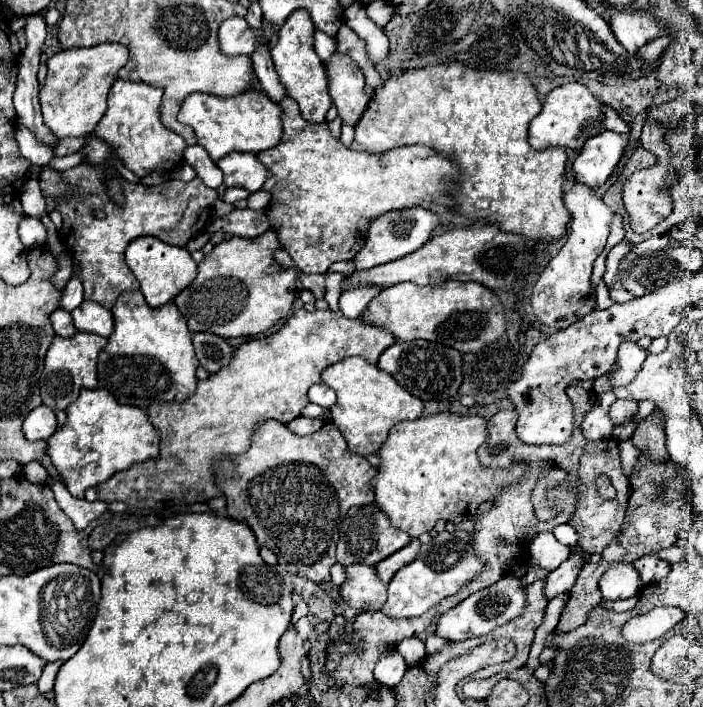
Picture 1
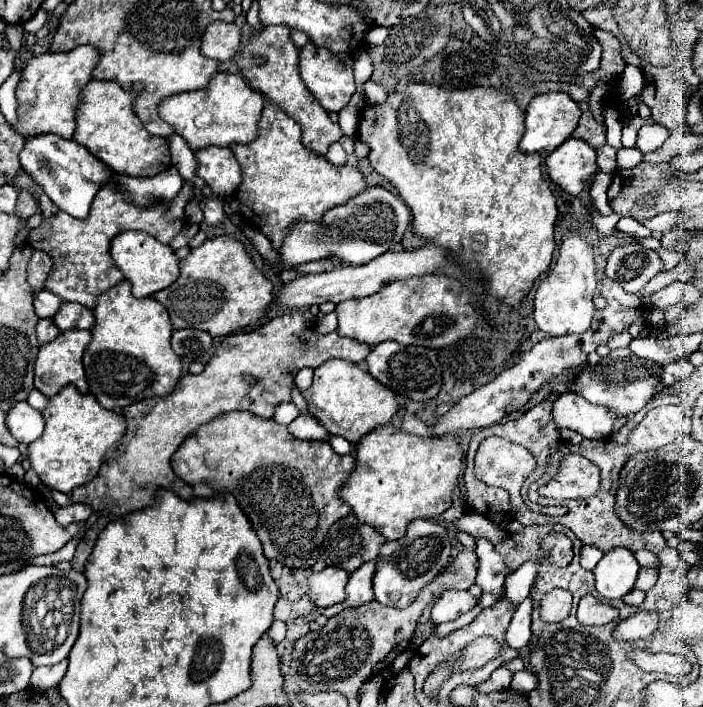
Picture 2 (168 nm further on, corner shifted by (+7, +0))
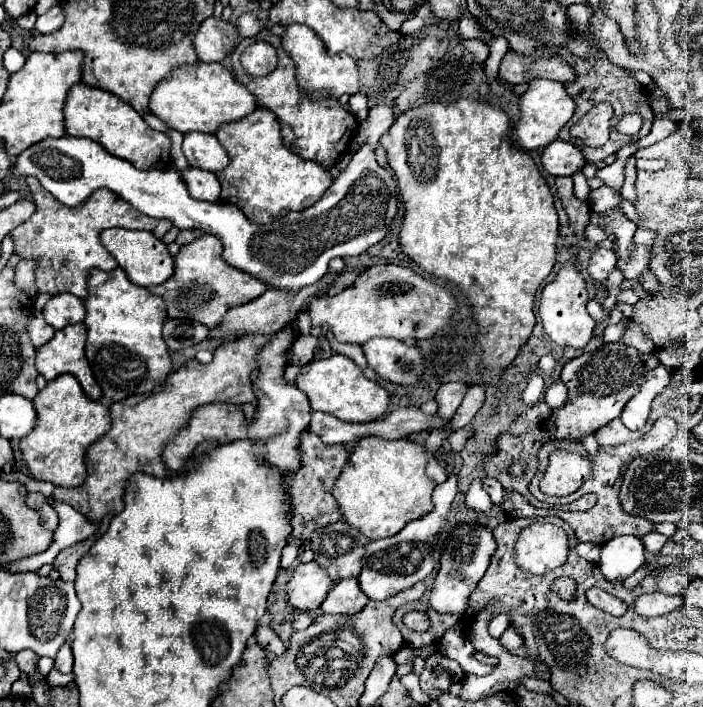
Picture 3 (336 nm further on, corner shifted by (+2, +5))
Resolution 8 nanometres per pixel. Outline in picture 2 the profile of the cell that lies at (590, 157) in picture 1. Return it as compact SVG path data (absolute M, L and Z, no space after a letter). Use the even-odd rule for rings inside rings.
M568 139L546 157L548 177L570 195L580 195L588 177L598 169L596 151L580 141Z

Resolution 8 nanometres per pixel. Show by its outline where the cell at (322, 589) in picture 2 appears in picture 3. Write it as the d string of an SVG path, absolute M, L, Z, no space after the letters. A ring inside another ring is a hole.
M317 562L299 564L287 584L289 602L299 610L317 610L333 586L335 580Z

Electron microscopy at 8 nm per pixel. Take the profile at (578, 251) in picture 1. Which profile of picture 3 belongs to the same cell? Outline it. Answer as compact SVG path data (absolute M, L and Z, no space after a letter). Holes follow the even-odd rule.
M567 262L561 266L557 272L555 280L549 282L543 292L541 292L541 302L539 302L539 316L543 322L545 332L549 338L559 344L561 348L571 346L571 348L585 348L585 344L593 338L593 328L595 320L587 312L587 282L585 276L581 274L581 266L577 262Z

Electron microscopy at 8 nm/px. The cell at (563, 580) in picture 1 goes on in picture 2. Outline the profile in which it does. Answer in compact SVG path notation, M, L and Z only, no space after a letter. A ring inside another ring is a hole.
M524 599L512 615L512 621L506 629L506 645L512 649L522 649L530 643L530 613L532 613L532 599Z

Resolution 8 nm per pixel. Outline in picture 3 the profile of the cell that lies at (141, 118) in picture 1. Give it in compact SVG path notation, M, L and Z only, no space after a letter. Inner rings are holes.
M79 82L69 90L65 102L65 130L69 136L85 136L99 142L109 154L129 160L139 170L167 168L171 164L169 136L151 130L143 116L139 116L127 102L103 88Z

